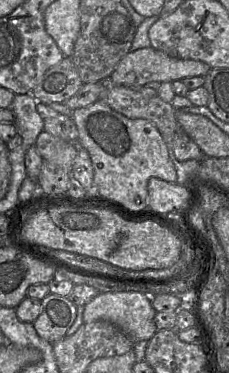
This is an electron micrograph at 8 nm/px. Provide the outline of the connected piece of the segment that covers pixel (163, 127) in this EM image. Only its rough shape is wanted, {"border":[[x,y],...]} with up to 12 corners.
{"border":[[104,80],[99,99],[130,119],[146,119],[180,161],[206,156],[176,109],[150,87]]}

